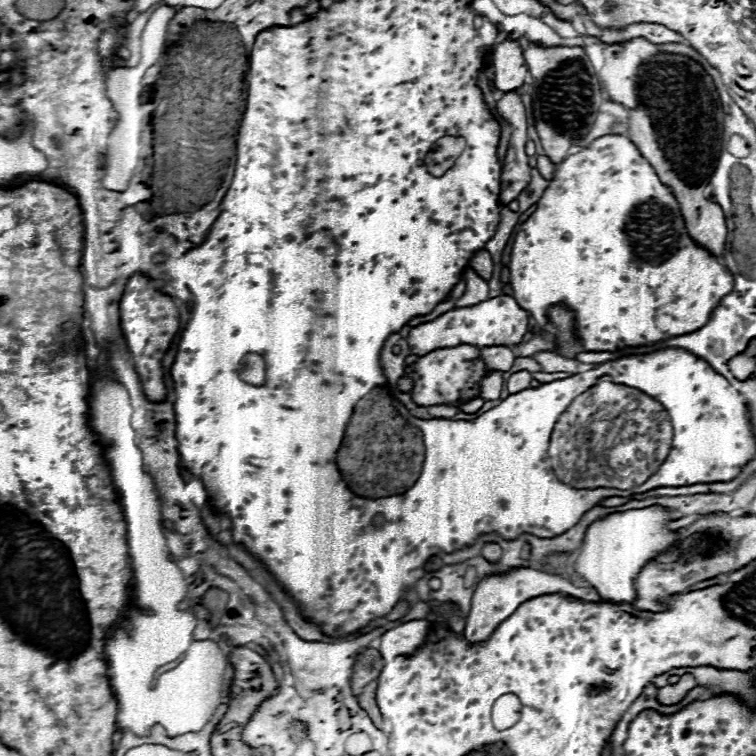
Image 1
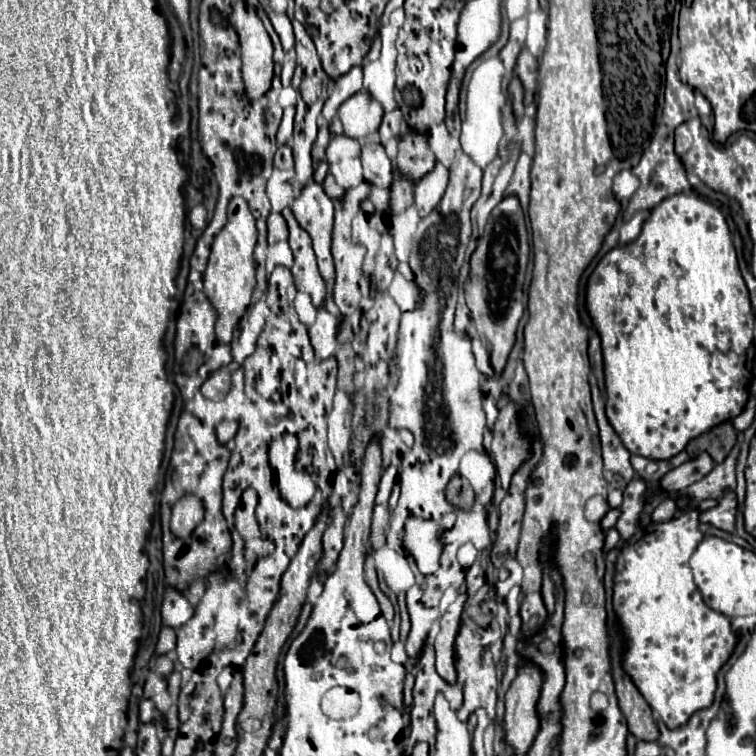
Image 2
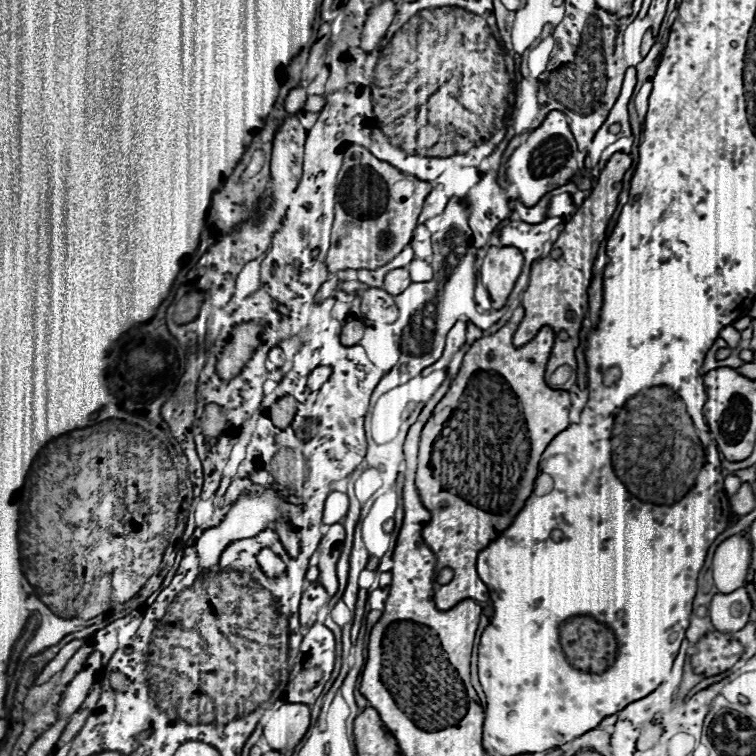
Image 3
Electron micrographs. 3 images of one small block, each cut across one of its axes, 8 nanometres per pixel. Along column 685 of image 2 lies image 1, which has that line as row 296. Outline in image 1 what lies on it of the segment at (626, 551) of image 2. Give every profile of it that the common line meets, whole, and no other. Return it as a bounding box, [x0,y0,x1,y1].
[510,134,734,352]

